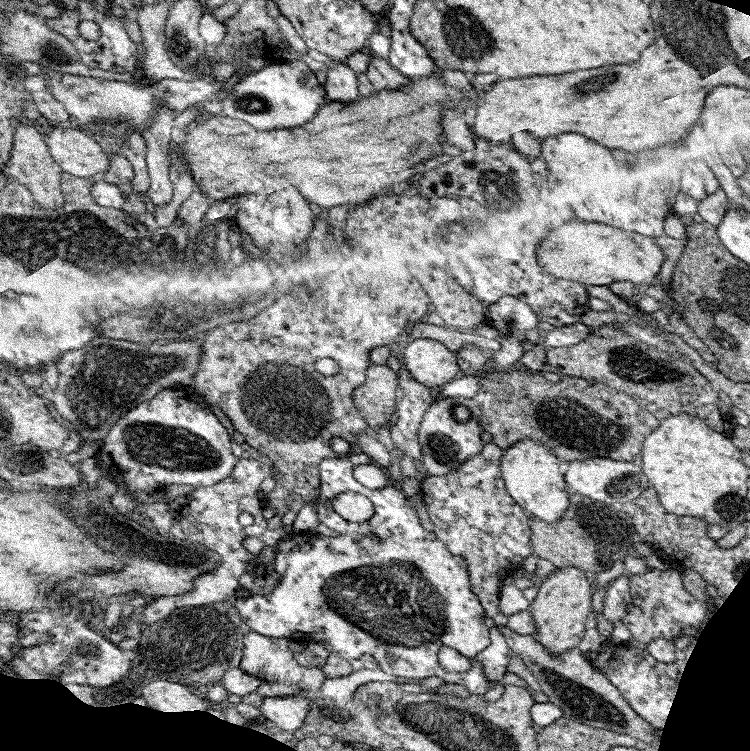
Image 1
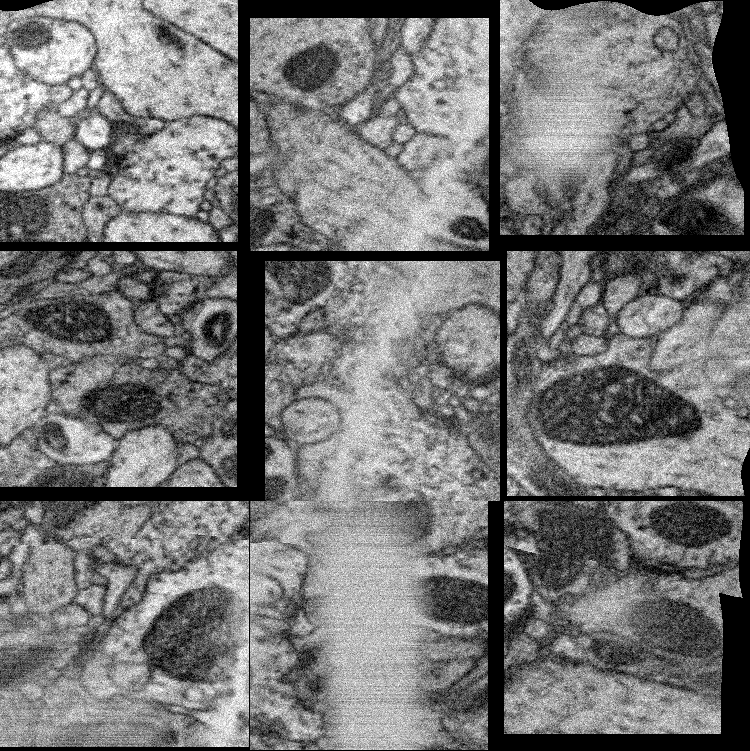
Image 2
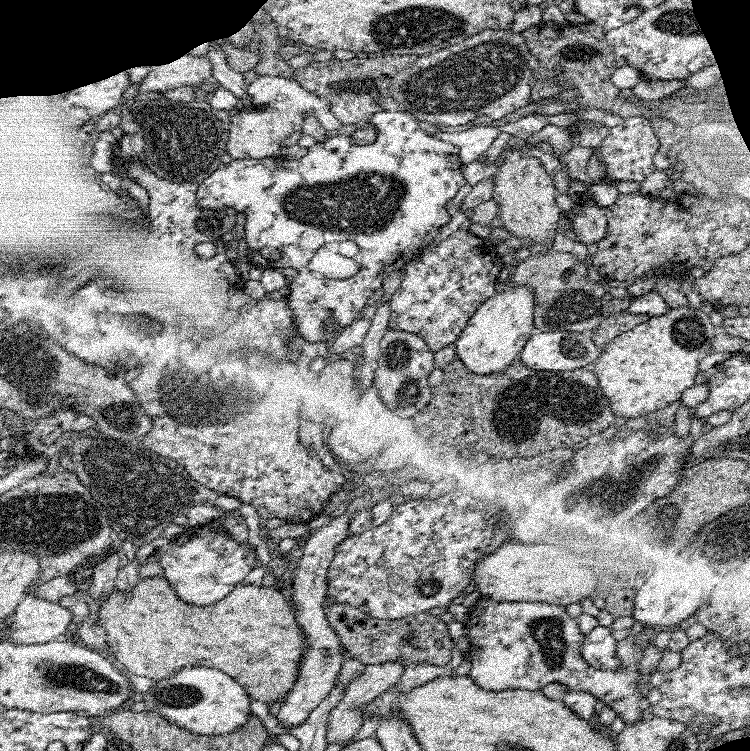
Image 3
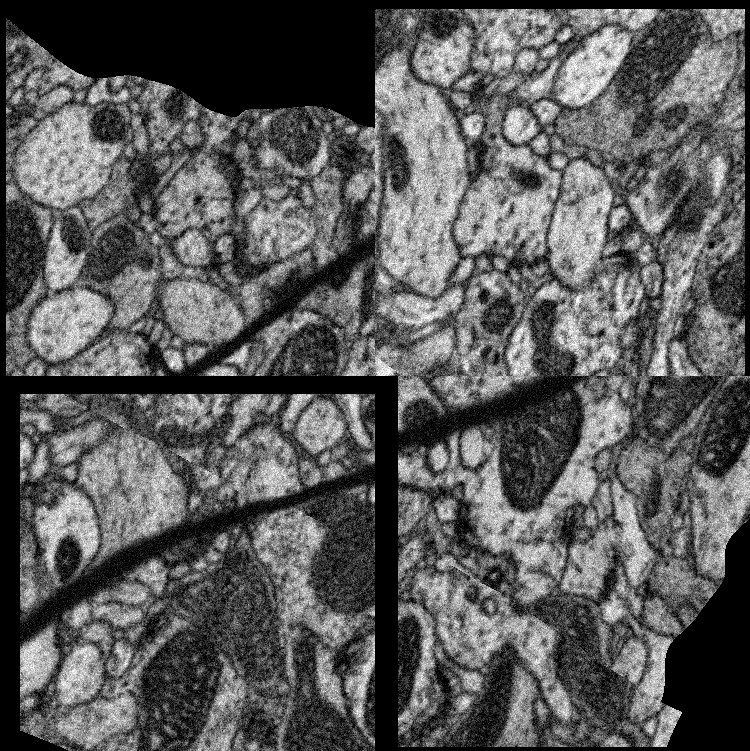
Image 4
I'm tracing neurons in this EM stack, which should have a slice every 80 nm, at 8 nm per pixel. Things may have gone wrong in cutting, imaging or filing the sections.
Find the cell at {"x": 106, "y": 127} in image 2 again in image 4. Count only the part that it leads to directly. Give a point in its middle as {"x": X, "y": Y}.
{"x": 520, "y": 128}

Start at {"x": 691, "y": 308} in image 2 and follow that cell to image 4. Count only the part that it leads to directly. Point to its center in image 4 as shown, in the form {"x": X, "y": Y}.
{"x": 89, "y": 725}

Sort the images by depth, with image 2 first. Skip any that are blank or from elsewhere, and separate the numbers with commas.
2, 1, 4, 3

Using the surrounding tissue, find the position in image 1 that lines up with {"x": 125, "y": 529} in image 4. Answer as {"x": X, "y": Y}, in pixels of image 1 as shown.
{"x": 276, "y": 159}

